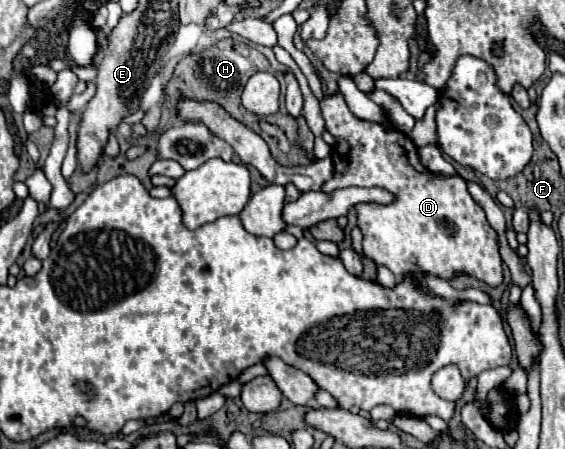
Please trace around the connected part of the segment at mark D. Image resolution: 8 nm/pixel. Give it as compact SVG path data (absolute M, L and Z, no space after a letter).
M294 17L276 19L274 29L278 31L280 47L284 47L294 57L294 61L306 75L312 93L320 101L326 127L338 141L334 147L334 153L332 153L334 167L336 167L334 179L330 179L322 191L332 193L332 191L336 191L336 187L356 185L356 187L382 187L382 189L388 189L390 193L398 193L398 205L362 205L362 209L356 209L358 211L358 227L364 235L362 247L364 247L366 257L372 259L376 265L388 267L398 279L410 277L414 281L414 285L424 285L426 275L436 275L440 279L452 279L456 273L464 273L464 275L484 281L490 287L498 287L504 279L502 259L500 259L500 251L498 251L498 235L490 227L490 223L484 215L484 209L470 197L464 179L430 173L420 163L414 143L404 133L400 133L396 129L386 129L384 125L374 125L370 121L358 121L358 117L354 117L350 113L342 95L332 95L330 99L324 99L322 97L322 81L320 81L316 69L312 67L310 59L306 57L306 53L294 49L294 43L292 43L292 37L296 33Z

